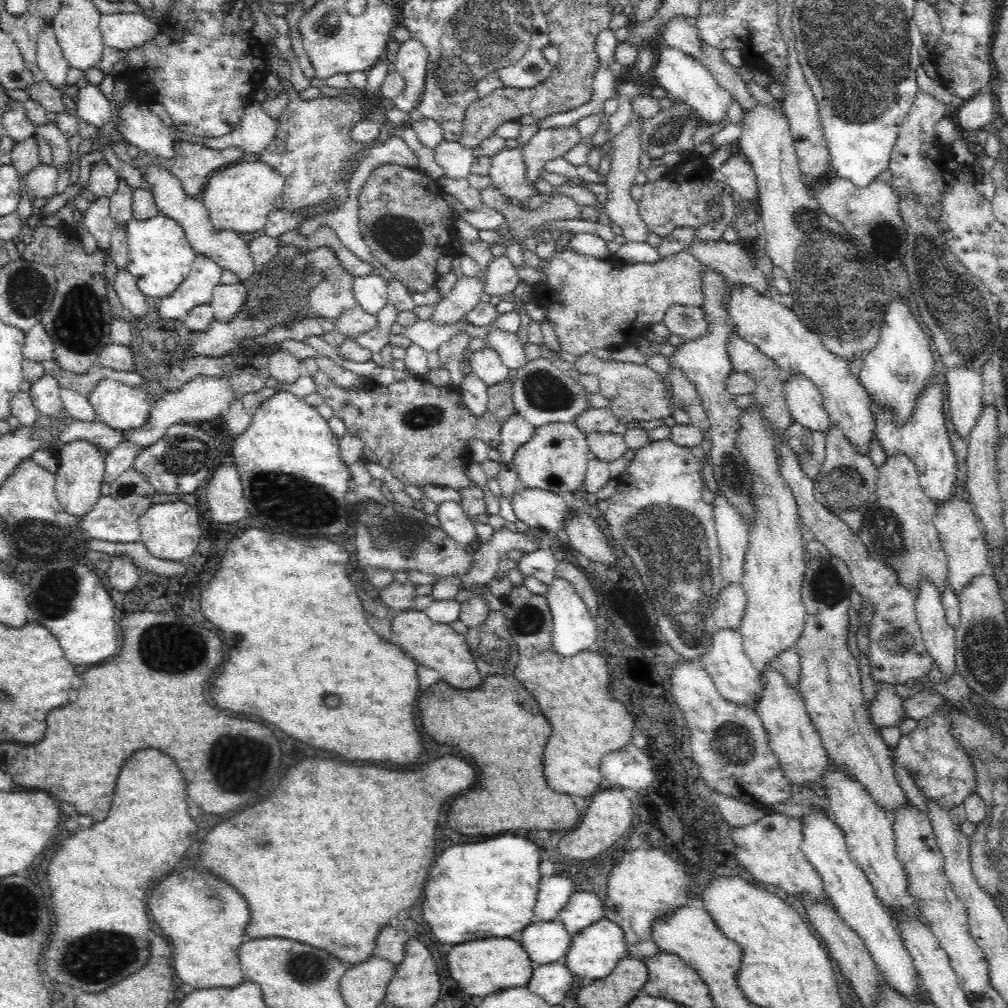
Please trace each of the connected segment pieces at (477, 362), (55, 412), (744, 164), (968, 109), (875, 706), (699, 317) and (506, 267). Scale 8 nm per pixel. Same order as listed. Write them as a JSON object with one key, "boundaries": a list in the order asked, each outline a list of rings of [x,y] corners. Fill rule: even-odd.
{"boundaries":[[[[488,344],[468,357],[463,355],[462,364],[470,366],[470,372],[487,386],[507,380],[511,376],[511,370],[502,364],[498,354]]],[[[45,374],[37,382],[31,384],[29,391],[32,405],[36,407],[44,419],[56,418],[63,410],[60,398],[61,387],[52,375]]],[[[742,152],[731,154],[720,166],[718,172],[724,176],[724,182],[737,192],[743,200],[755,200],[758,189],[754,171]]],[[[982,90],[971,99],[965,100],[957,109],[958,133],[980,130],[993,120],[995,97],[989,90]]],[[[875,682],[875,695],[871,702],[872,720],[879,727],[898,727],[906,719],[904,704],[907,700],[896,691],[894,684]]],[[[674,304],[668,308],[662,322],[667,327],[669,335],[678,336],[685,342],[698,340],[710,328],[710,322],[706,321],[701,306]]],[[[508,256],[493,258],[484,271],[483,292],[488,296],[508,297],[518,284],[516,269]]]]}

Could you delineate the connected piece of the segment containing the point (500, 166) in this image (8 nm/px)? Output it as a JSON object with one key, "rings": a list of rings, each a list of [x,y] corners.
{"rings":[[[519,146],[516,148],[504,147],[491,156],[491,165],[489,168],[491,184],[497,188],[504,196],[514,199],[519,204],[530,203],[531,199],[540,194],[536,187],[535,181],[530,182],[527,179],[527,168],[524,162],[523,149]]]}

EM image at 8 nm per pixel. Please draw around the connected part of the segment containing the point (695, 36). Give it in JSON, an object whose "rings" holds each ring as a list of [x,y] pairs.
{"rings":[[[674,16],[668,20],[662,28],[662,41],[668,46],[673,46],[678,50],[698,59],[701,55],[700,36],[697,31],[696,17]]]}

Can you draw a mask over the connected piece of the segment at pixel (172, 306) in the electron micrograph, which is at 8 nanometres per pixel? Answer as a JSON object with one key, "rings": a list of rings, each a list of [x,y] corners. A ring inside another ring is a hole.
{"rings":[[[196,253],[184,282],[172,294],[156,300],[157,314],[162,319],[183,321],[194,307],[209,304],[221,274],[220,265],[209,256]]]}

